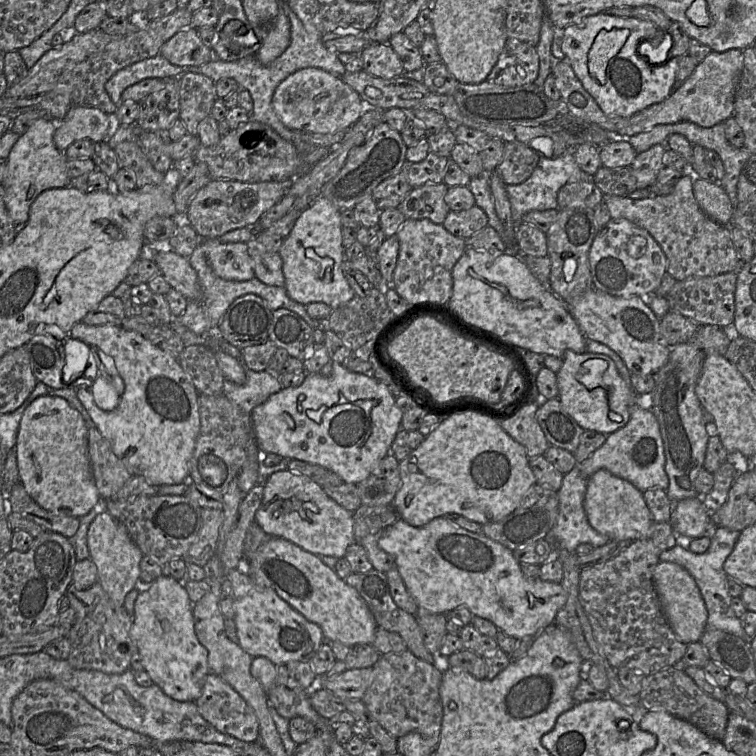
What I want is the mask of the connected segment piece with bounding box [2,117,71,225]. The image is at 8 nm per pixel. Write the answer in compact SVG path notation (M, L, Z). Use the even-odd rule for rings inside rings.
M49 117L35 120L13 145L2 181L4 202L7 212L15 225L26 224L31 204L43 191L70 185L67 173L67 158L54 144L53 136L57 122Z

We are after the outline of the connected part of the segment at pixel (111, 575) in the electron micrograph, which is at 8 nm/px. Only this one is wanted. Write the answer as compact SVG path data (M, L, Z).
M108 511L97 514L87 533L90 559L97 568L98 582L117 605L123 605L127 593L137 584L140 577L140 561L143 556L140 548L130 537L127 528Z

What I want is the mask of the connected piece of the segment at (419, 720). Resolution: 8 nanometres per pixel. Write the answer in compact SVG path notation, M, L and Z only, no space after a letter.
M412 652L381 654L377 663L372 667L372 682L362 697L362 702L376 721L395 739L410 732L419 733L427 745L434 751L439 743L443 708L439 695L442 672L433 664L429 664Z

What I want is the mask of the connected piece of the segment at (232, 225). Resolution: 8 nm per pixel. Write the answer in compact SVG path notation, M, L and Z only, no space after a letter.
M212 179L191 199L187 209L188 222L202 239L219 238L231 230L252 227L286 195L291 185L292 180L246 183Z

